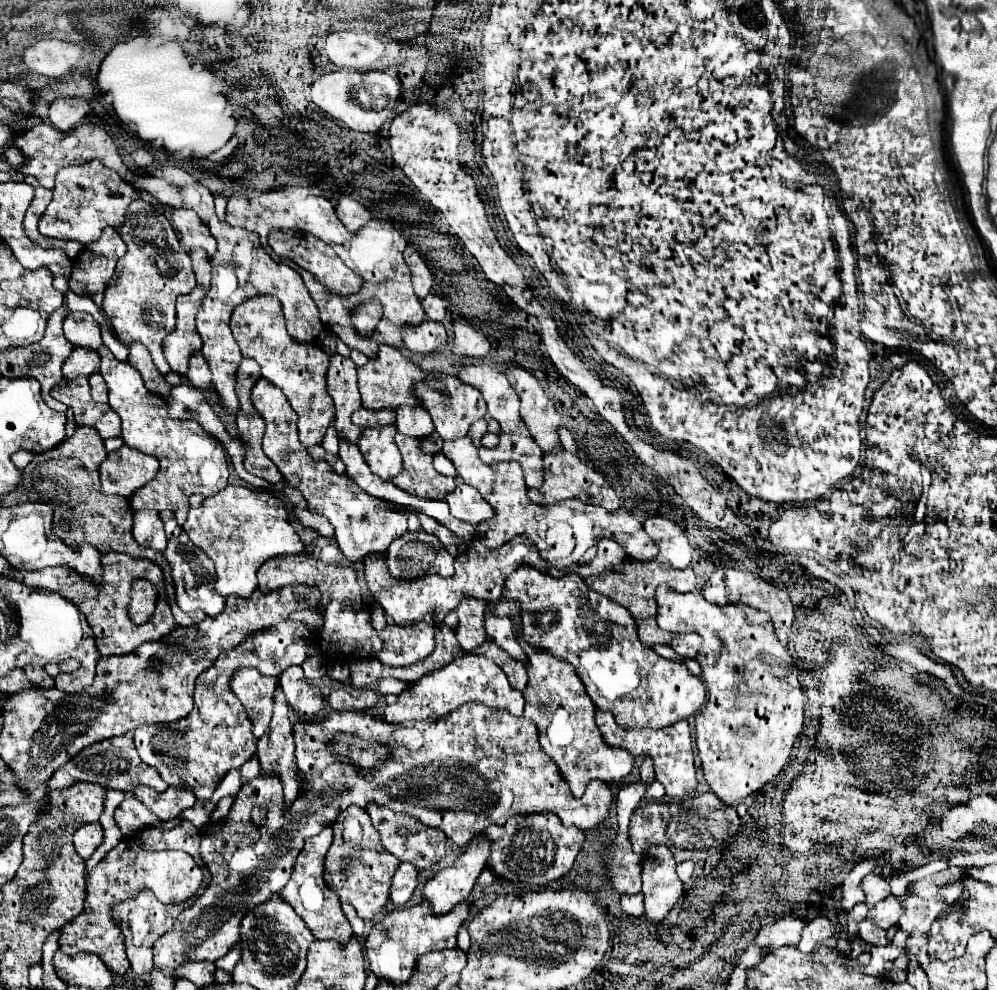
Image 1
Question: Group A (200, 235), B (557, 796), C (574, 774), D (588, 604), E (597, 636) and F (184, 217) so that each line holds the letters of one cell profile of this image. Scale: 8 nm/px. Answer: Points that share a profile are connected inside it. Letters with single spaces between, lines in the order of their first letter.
A F
B
C
D E

